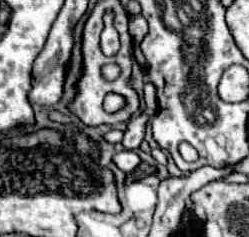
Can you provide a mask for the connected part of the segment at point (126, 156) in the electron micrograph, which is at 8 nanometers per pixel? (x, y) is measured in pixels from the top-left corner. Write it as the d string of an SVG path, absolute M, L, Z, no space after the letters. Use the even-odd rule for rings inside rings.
M128 150L113 154L111 160L126 173L133 172L141 163L140 157L134 151Z

